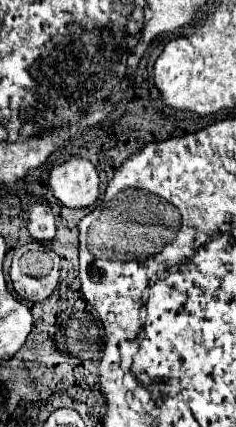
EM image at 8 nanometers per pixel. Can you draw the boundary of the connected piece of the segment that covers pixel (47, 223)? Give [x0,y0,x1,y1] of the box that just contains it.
[29,204,55,242]

